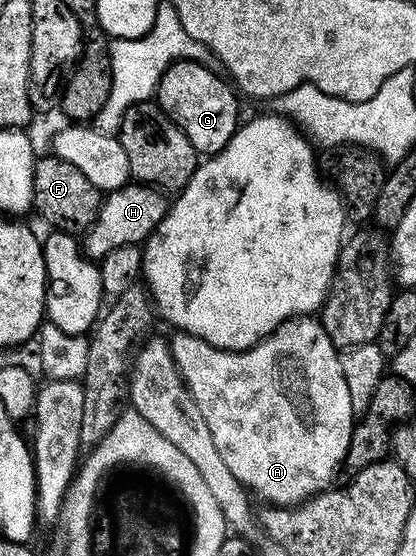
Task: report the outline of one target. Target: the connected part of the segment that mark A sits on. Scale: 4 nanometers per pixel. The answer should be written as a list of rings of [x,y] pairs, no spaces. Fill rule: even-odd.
[[[299,316],[289,318],[286,322],[281,322],[269,336],[250,346],[246,350],[221,350],[215,346],[208,345],[202,338],[197,338],[185,332],[178,332],[169,339],[170,351],[176,360],[179,370],[182,372],[182,378],[190,390],[190,394],[196,400],[208,428],[212,432],[212,440],[216,440],[216,448],[220,456],[224,456],[224,464],[232,468],[232,476],[240,480],[247,491],[259,494],[266,498],[267,503],[275,506],[296,506],[299,502],[305,502],[306,499],[322,493],[331,485],[334,473],[340,470],[345,463],[346,453],[352,440],[352,432],[356,417],[352,412],[351,393],[348,392],[347,381],[344,380],[343,369],[340,368],[340,350],[332,344],[328,332],[324,332],[321,321],[314,316]]]

